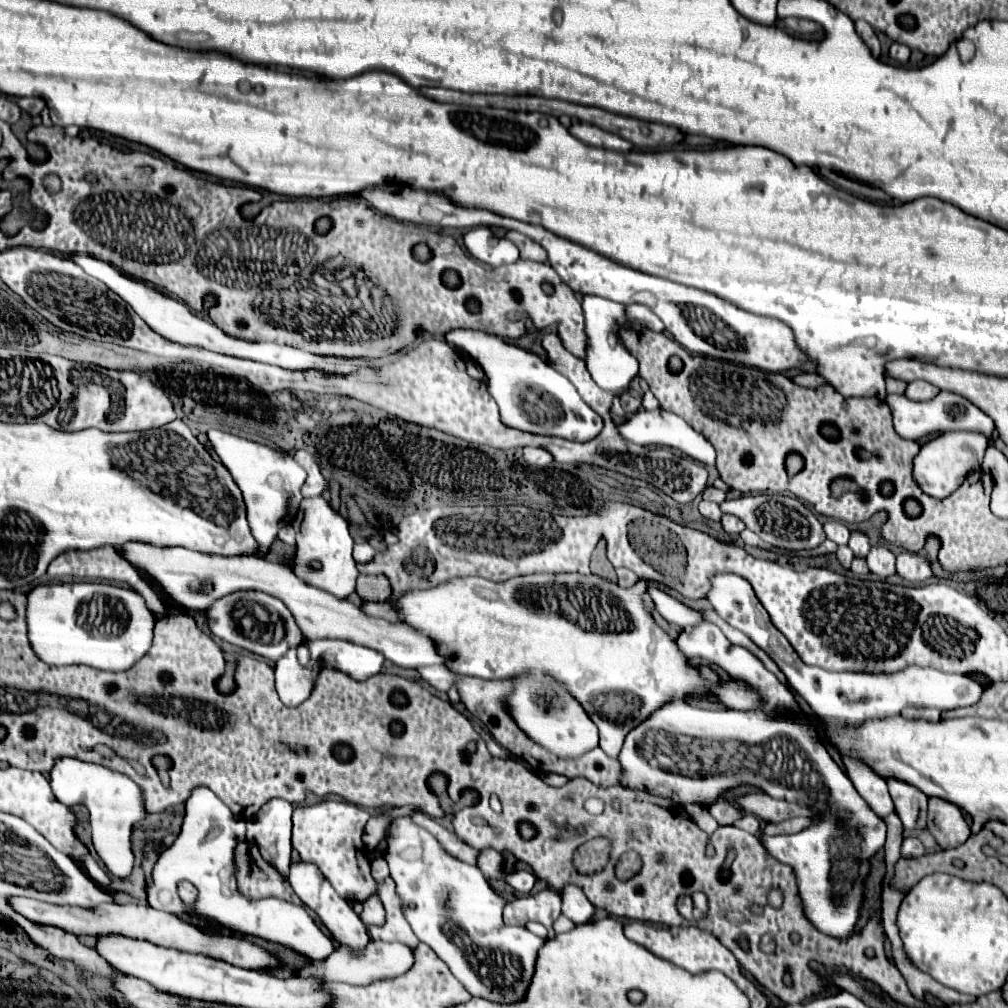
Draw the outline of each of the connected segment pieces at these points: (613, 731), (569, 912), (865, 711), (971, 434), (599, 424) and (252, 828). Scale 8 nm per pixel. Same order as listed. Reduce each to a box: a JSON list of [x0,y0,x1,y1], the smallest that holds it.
[[391,573,789,757],[561,885,595,925],[709,573,983,725],[913,431,989,497],[445,329,603,441],[247,799,291,877]]

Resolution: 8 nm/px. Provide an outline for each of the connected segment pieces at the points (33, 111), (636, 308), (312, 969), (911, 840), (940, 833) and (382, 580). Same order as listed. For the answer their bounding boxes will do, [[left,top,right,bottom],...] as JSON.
[[15,97,46,116],[627,305,665,331],[301,941,415,985],[901,837,926,857],[927,799,969,849],[357,575,389,603]]

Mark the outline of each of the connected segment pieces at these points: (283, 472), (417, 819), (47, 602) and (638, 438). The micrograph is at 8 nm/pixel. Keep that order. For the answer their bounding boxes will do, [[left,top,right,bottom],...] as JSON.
[[207,429,305,555],[362,806,430,852],[27,583,155,671],[619,411,715,465]]

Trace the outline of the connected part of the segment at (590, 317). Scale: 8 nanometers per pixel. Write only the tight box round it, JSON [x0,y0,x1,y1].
[583,297,639,391]

